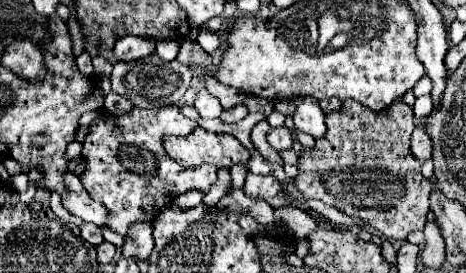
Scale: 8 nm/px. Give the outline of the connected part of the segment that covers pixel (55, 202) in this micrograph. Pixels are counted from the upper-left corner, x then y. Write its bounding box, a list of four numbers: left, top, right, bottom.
[50,191,81,226]

